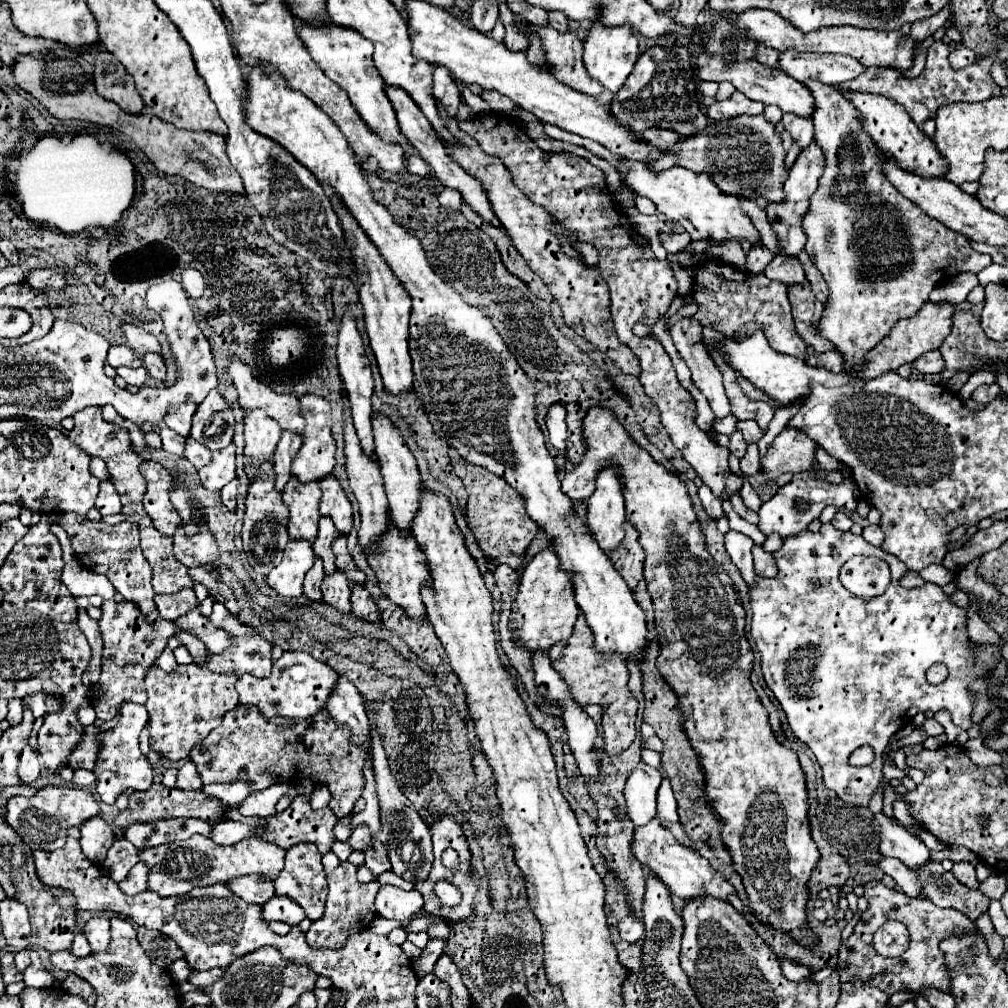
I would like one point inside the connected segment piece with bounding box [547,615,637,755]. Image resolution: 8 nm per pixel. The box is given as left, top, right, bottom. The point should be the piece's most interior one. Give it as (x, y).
(592, 679)

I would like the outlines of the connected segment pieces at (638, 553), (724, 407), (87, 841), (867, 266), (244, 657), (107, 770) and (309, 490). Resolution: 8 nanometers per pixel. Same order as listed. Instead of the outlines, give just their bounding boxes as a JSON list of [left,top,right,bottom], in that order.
[[611,523,643,589],[671,317,731,419],[81,815,115,865],[803,79,993,371],[209,627,271,677],[95,703,153,803],[283,475,321,541]]

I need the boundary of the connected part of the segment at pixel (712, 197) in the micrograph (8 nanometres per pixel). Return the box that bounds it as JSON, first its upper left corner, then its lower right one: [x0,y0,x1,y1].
[617,159,759,243]

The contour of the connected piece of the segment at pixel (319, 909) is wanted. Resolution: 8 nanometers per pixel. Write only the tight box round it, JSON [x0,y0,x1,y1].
[275,843,327,921]

